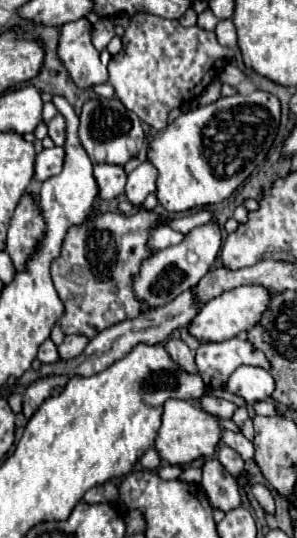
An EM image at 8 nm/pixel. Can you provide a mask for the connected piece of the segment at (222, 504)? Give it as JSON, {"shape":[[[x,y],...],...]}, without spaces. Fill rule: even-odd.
{"shape":[[[209,458],[203,464],[203,480],[201,480],[203,490],[209,496],[209,502],[213,508],[219,508],[223,512],[229,512],[233,508],[239,508],[241,504],[241,494],[237,486],[237,478],[231,476],[219,460]]]}

